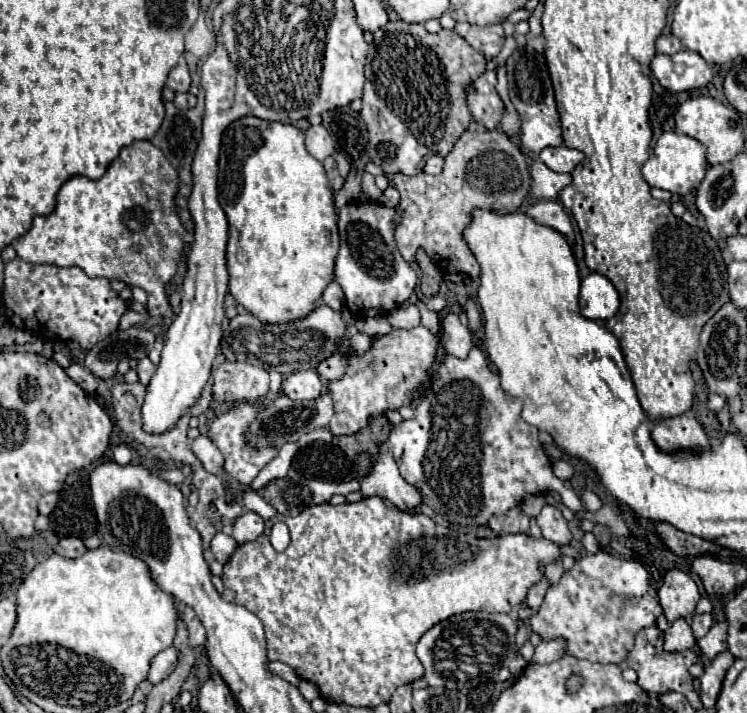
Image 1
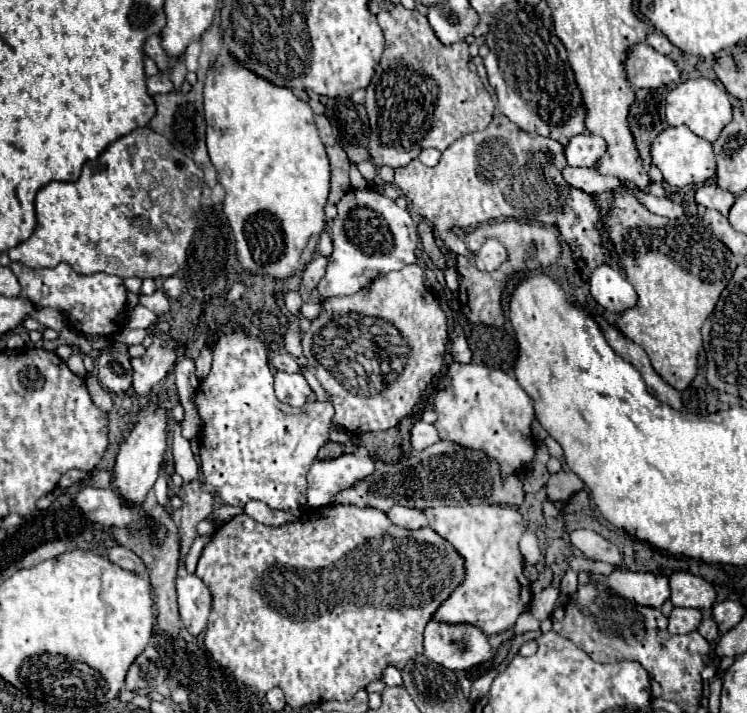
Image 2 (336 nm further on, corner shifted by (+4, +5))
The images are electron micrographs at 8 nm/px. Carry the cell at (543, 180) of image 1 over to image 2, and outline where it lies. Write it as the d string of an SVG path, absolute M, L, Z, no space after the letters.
M566 167L564 177L568 185L582 189L586 193L606 193L612 191L620 185L618 177L610 175L600 175L596 169L576 169L576 167Z

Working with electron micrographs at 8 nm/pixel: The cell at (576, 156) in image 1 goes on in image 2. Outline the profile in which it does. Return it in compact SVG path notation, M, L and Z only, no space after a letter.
M584 133L572 137L566 145L566 159L570 167L596 167L602 155L606 153L606 141L598 135Z

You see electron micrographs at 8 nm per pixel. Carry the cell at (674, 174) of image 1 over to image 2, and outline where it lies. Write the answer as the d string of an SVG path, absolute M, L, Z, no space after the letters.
M686 125L668 127L662 131L652 143L652 163L662 171L664 181L670 187L684 187L684 185L702 185L704 181L716 175L716 157L712 151L712 143L694 135Z

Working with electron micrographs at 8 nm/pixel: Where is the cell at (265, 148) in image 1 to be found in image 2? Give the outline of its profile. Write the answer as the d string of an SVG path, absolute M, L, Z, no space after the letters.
M228 57L228 61L224 63L224 67L218 71L216 67L208 69L206 75L206 83L204 83L204 117L206 117L206 145L208 145L208 153L212 159L212 165L218 171L218 181L224 185L226 189L226 199L224 199L224 213L230 221L234 239L236 239L236 249L238 249L238 259L242 263L242 267L250 273L262 273L274 279L288 279L294 273L300 273L304 269L304 265L312 259L314 251L316 251L316 243L320 239L320 233L326 227L326 215L324 215L324 205L328 199L330 191L330 165L329 159L322 145L320 137L318 137L318 129L314 123L314 113L312 107L308 103L304 103L302 99L298 99L292 89L288 87L278 87L274 83L270 83L268 79L256 75L252 69L248 69L244 63L240 63L234 57Z

